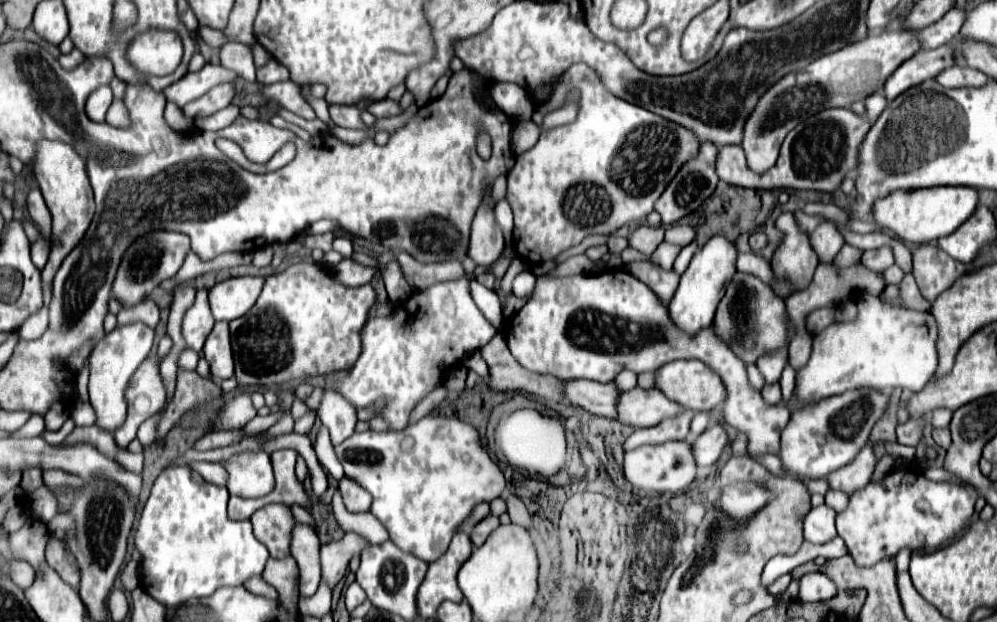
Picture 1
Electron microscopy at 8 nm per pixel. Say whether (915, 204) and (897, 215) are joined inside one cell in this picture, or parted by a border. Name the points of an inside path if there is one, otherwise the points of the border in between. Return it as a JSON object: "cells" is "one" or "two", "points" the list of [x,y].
{"cells":"one","points":[[906,222]]}

